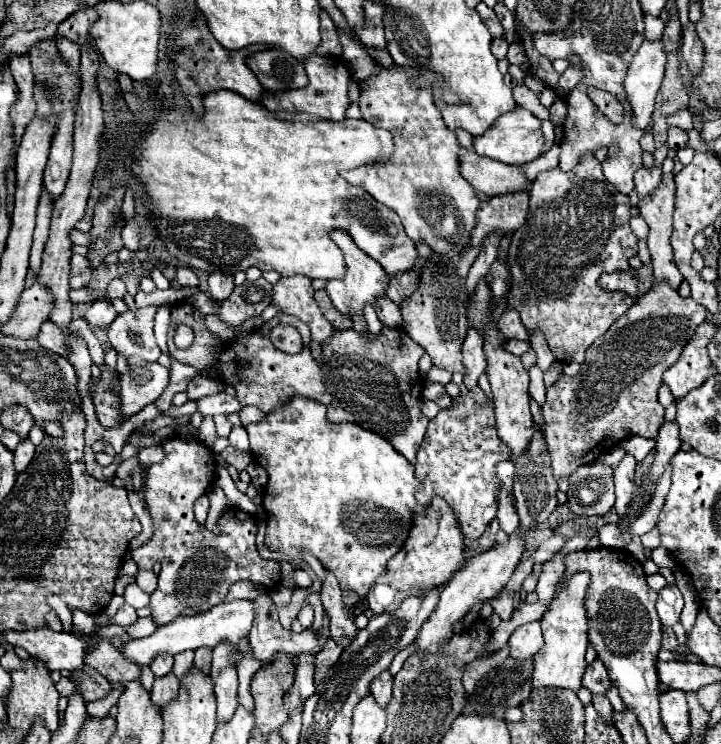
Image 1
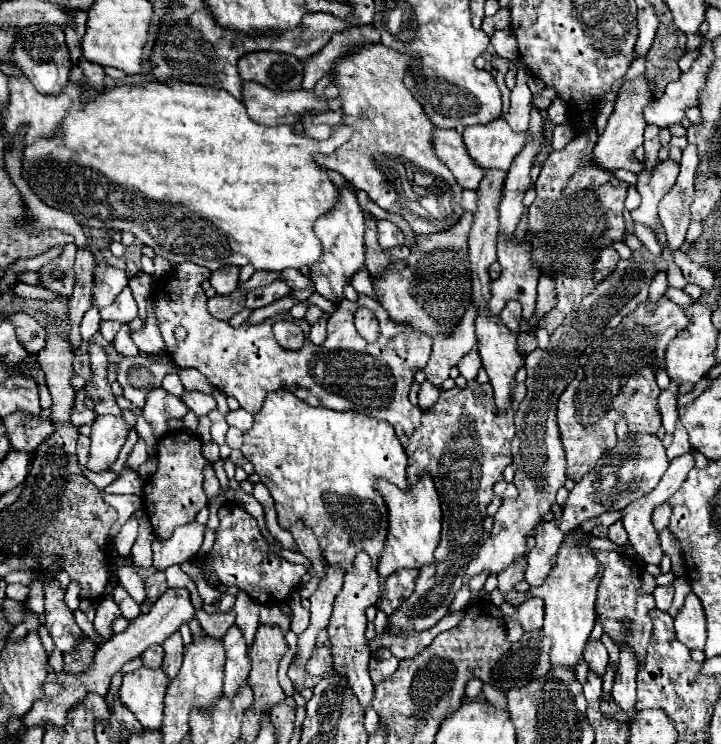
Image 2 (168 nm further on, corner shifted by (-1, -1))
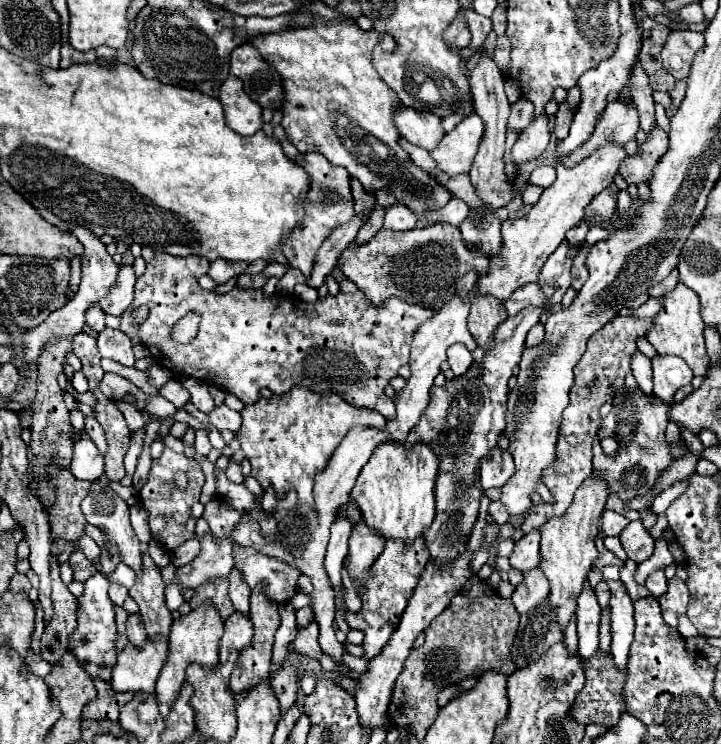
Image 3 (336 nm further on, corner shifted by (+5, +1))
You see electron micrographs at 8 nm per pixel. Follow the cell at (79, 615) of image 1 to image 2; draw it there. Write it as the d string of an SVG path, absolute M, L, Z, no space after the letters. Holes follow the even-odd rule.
M70 582L68 590L66 590L66 604L70 606L70 610L76 610L80 604L80 588L78 582Z

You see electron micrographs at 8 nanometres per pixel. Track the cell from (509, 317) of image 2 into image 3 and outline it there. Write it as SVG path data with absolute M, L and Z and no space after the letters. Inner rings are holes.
M524 284L522 288L518 288L506 302L504 308L508 312L508 316L516 316L522 308L532 306L536 302L544 302L544 294L540 290L538 284Z

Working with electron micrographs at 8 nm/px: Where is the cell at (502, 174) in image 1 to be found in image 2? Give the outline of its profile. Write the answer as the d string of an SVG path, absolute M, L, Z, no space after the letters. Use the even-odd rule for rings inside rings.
M434 128L434 152L450 168L462 188L478 188L486 170L474 164L466 152L462 136L456 130Z

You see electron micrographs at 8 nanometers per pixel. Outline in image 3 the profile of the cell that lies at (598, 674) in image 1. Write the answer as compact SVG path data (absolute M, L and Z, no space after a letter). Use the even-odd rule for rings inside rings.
M584 586L580 598L578 598L578 610L576 610L576 618L578 618L578 654L582 658L590 658L592 654L596 654L598 650L598 626L600 626L600 616L602 610L596 602L596 594L594 590L588 586Z

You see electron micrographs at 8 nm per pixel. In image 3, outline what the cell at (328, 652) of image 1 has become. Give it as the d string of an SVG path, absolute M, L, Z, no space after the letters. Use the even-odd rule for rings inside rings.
M316 622L308 624L306 628L298 632L298 638L294 640L294 648L296 648L296 654L300 656L308 656L314 660L322 658L322 650L318 646L318 624Z

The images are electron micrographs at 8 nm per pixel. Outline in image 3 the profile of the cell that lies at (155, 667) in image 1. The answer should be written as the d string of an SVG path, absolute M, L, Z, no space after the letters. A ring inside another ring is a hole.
M130 614L128 618L128 624L126 624L126 630L128 630L128 640L134 644L134 646L142 646L148 636L146 636L146 630L142 626L142 618L138 614Z

